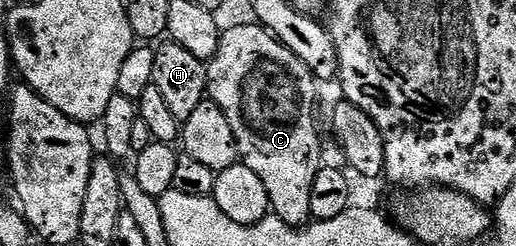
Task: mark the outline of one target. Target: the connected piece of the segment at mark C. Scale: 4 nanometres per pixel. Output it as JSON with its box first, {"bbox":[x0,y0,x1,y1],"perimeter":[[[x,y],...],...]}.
{"bbox":[206,23,324,227],"perimeter":[[[257,23],[249,24],[234,25],[231,29],[223,28],[221,30],[218,38],[218,50],[216,55],[210,58],[206,70],[208,97],[209,100],[218,104],[220,111],[224,111],[224,116],[228,118],[228,124],[232,127],[232,135],[236,135],[236,147],[238,148],[241,164],[252,167],[252,171],[256,171],[256,175],[260,175],[260,180],[262,180],[264,188],[268,191],[268,199],[270,200],[273,216],[284,219],[284,223],[289,225],[301,227],[311,220],[309,208],[311,206],[312,187],[317,173],[324,166],[324,160],[322,160],[322,137],[318,134],[318,88],[320,88],[320,85],[312,75],[312,71],[308,71],[308,67],[304,62],[296,59],[296,55],[292,55],[292,51],[288,51],[288,47],[284,47],[284,43],[280,43],[274,34],[267,31],[267,29],[263,29]]]}

